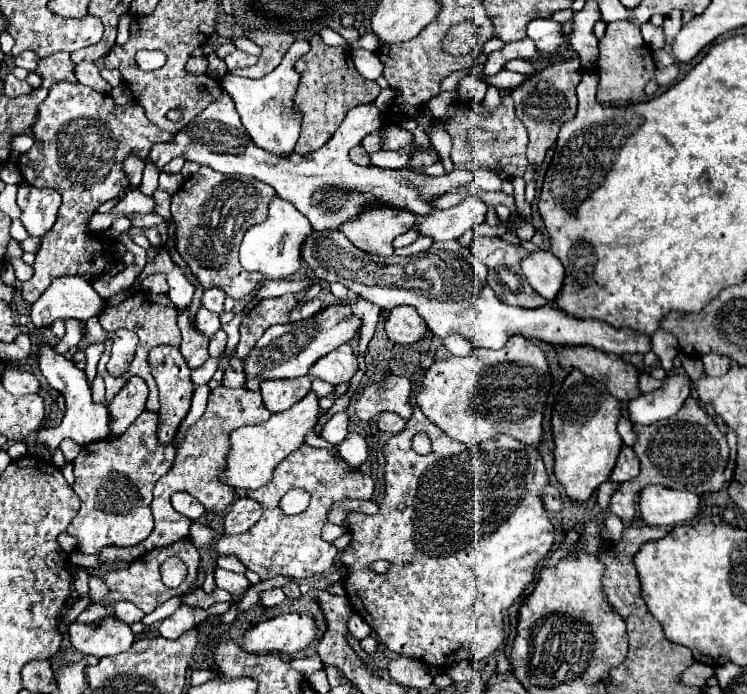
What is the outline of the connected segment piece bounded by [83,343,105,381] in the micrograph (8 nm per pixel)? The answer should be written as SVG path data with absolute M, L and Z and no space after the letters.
M93 343L93 345L87 345L87 347L83 349L83 353L85 353L85 363L87 363L85 373L87 373L89 381L93 381L95 375L97 375L97 361L101 359L103 349L105 349L103 343Z

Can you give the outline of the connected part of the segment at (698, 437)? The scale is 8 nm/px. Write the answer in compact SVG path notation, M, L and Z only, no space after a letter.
M689 397L675 417L653 425L633 425L633 429L637 433L633 449L641 461L641 473L633 481L621 483L611 499L611 511L625 523L635 517L637 495L649 483L661 483L669 489L685 489L697 495L719 491L723 487L723 471L729 459L727 439L721 435L713 417L697 403L695 397Z

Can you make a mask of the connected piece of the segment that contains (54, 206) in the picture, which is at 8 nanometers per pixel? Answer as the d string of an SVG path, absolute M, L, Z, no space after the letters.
M19 185L19 193L17 193L17 205L21 209L21 223L27 229L29 237L43 237L57 219L57 209L61 207L61 195L55 189L33 189L31 185Z

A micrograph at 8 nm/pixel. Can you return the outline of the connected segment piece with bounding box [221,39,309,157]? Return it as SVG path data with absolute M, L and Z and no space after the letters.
M295 41L287 55L283 57L281 65L273 69L269 75L261 79L245 79L245 77L233 77L225 75L221 79L221 87L233 97L237 113L241 115L241 121L251 137L251 141L265 149L271 155L287 157L293 153L293 147L299 139L299 127L301 127L301 113L293 111L293 93L299 85L299 73L295 73L295 61L309 51L307 41Z

